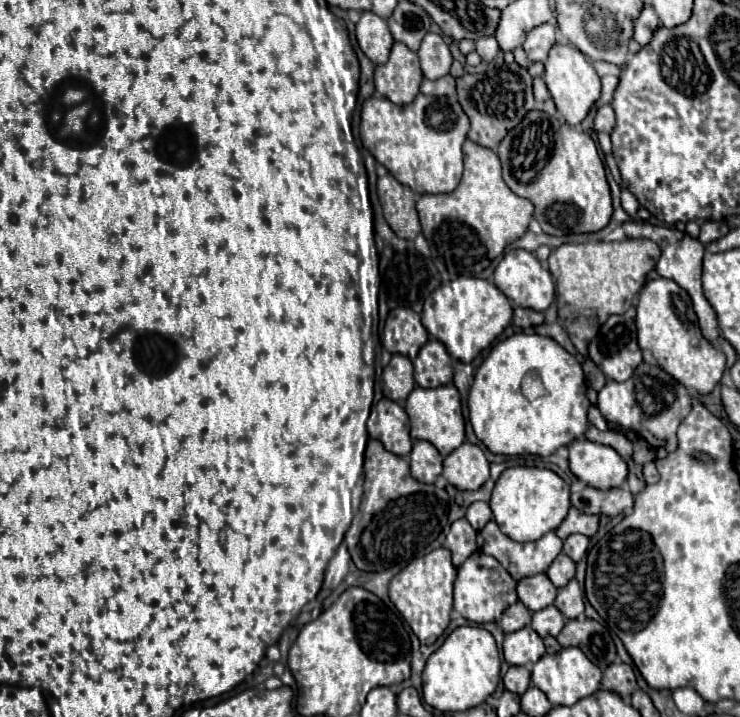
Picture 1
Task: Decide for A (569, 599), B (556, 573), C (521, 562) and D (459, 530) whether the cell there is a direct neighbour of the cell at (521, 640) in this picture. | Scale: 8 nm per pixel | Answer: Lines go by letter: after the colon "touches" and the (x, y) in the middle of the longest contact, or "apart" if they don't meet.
A: apart
B: apart
C: apart
D: apart

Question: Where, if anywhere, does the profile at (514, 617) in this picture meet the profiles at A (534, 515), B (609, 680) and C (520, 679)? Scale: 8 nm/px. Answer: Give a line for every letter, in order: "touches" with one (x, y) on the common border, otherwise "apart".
A: apart
B: apart
C: apart

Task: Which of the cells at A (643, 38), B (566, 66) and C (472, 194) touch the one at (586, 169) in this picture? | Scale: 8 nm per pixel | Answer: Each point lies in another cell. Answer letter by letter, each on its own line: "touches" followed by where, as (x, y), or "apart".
A: apart
B: touches (566, 121)
C: touches (512, 189)

